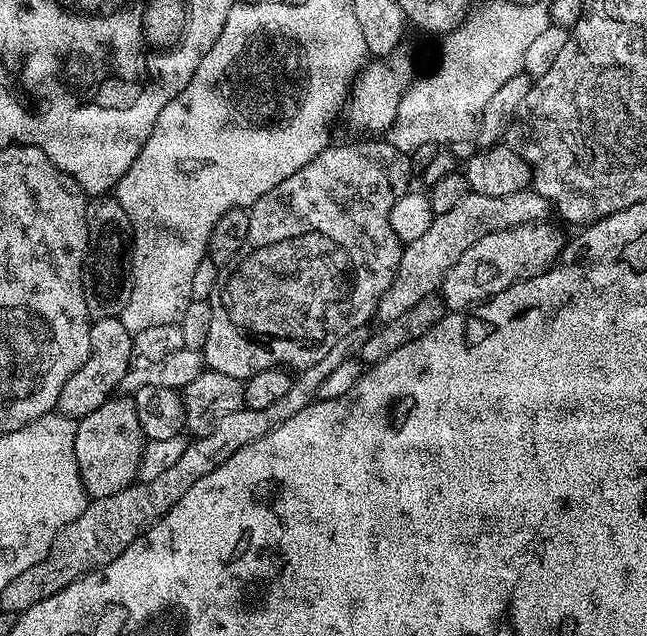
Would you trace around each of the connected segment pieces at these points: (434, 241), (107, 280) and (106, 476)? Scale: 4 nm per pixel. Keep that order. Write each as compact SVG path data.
M531 190L502 194L498 198L469 191L468 196L448 213L433 216L426 234L403 245L396 277L394 282L390 282L390 290L382 294L375 319L380 324L394 322L394 318L406 314L406 310L422 302L422 298L433 295L446 278L450 266L454 266L454 262L458 262L458 258L462 258L462 254L466 254L466 250L470 250L478 238L486 238L486 234L494 234L498 230L510 230L514 226L539 224L549 219L548 212L550 216L548 200Z
M115 195L93 196L86 214L86 222L88 223L88 251L84 254L86 310L93 320L119 317L126 302L130 302L130 290L132 289L132 230L126 218L126 210L120 208Z
M110 398L98 406L94 414L86 414L76 425L74 454L78 458L78 470L89 497L92 500L118 494L122 489L137 483L136 475L140 465L140 455L146 443L142 425L138 423L135 399Z

